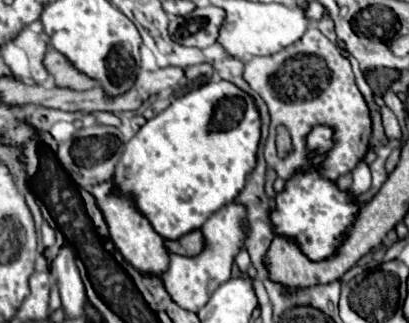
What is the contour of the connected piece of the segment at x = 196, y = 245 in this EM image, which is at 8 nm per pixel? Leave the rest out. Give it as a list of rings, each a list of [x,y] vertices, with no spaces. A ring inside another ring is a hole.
[[[195,230],[195,232],[189,232],[177,240],[163,240],[165,242],[165,248],[169,252],[175,252],[175,254],[183,254],[183,256],[195,256],[201,252],[203,248],[203,238],[201,238],[201,232]]]

